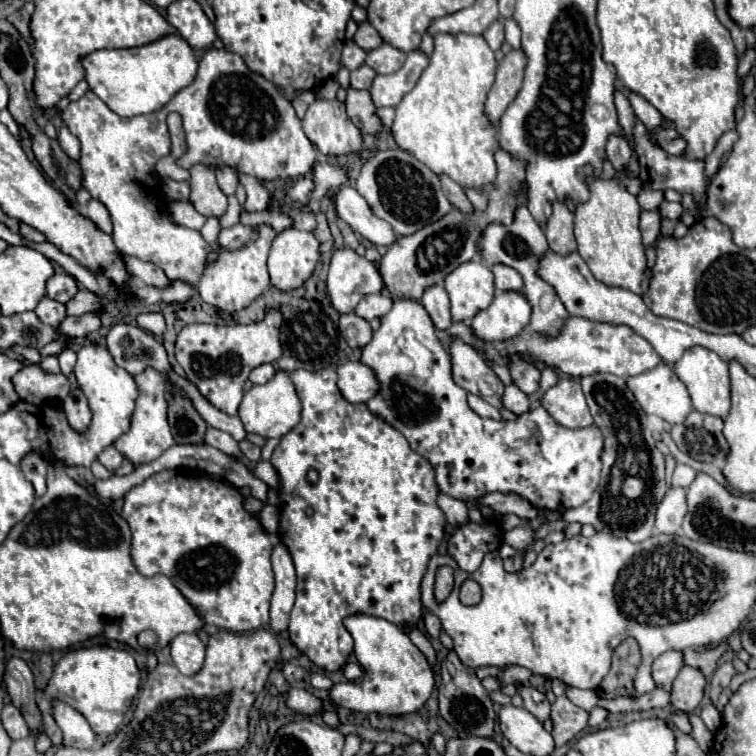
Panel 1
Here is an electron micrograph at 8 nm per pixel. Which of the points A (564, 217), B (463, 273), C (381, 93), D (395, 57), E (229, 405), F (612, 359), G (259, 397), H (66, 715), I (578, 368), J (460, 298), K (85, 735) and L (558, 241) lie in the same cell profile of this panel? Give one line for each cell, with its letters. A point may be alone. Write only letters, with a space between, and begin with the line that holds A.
A L
B J
C
D
E
F I
G
H K

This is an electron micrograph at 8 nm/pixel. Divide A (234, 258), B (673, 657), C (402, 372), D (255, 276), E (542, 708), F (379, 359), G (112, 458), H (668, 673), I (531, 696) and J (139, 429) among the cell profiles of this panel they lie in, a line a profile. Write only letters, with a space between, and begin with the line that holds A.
A D
B H
C F
E I
G
J

